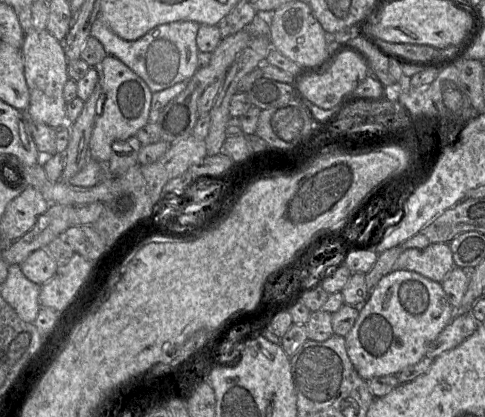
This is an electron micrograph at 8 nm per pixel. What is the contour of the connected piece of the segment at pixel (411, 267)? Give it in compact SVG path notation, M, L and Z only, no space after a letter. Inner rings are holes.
M434 243L423 249L404 250L396 260L393 271L413 271L429 280L441 283L454 267L449 243Z

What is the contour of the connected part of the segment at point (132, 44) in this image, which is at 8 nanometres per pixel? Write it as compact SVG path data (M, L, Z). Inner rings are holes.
M177 21L159 25L135 41L117 36L104 23L96 30L95 38L103 45L107 55L123 62L149 87L152 93L188 81L199 69L196 36L200 24L193 21Z

